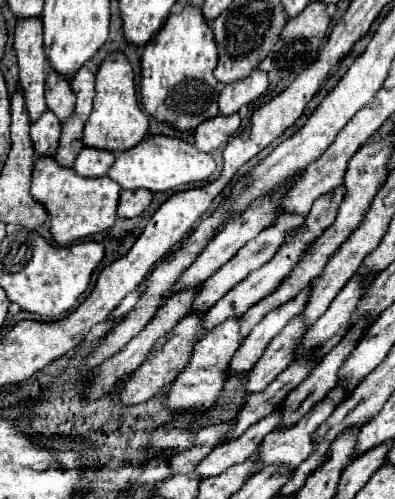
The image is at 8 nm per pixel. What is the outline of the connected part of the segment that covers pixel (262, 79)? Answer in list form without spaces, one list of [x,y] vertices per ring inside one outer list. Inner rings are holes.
[[[253,70],[253,74],[245,80],[227,84],[223,92],[219,94],[219,114],[235,114],[241,110],[241,106],[251,104],[259,96],[265,94],[269,82],[267,74],[261,70]]]

